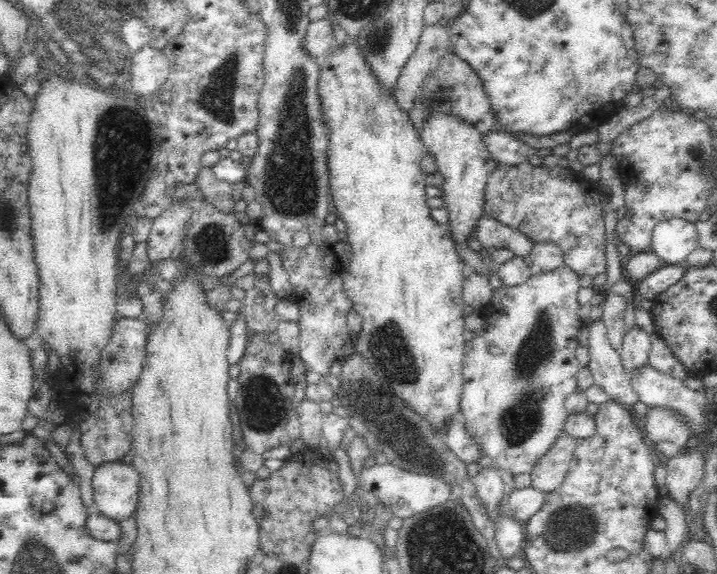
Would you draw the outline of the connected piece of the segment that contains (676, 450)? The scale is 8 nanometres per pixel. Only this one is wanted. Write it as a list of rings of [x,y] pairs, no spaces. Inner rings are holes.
[[[648,407],[643,424],[650,442],[654,444],[654,451],[664,454],[666,458],[674,458],[690,446],[688,428],[669,410]]]

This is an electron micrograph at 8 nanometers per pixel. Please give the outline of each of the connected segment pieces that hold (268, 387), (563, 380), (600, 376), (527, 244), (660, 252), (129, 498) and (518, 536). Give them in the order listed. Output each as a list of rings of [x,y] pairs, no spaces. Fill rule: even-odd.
[[[268,273],[255,275],[254,286],[246,291],[245,299],[240,300],[238,311],[247,326],[248,342],[246,353],[238,362],[240,386],[234,403],[246,448],[261,455],[286,441],[284,426],[294,408],[296,384],[289,381],[293,353],[284,350],[277,333],[280,322],[280,314],[276,314],[277,301]]]
[[[563,263],[562,266],[556,267],[549,271],[535,271],[535,273],[524,284],[505,286],[502,285],[498,290],[493,291],[492,298],[481,310],[481,316],[485,320],[486,329],[477,334],[475,338],[468,340],[465,346],[465,354],[463,361],[463,389],[460,393],[460,414],[465,418],[465,431],[468,436],[474,439],[479,445],[484,455],[494,461],[494,464],[502,472],[509,474],[531,473],[534,466],[538,464],[540,458],[550,450],[550,447],[560,432],[564,431],[569,413],[565,409],[564,402],[571,396],[572,392],[577,388],[577,374],[581,368],[578,365],[576,357],[576,349],[579,347],[576,341],[578,330],[583,324],[580,322],[580,302],[578,302],[578,290],[580,285],[580,275],[570,265]]]
[[[596,320],[591,323],[587,347],[590,356],[590,363],[587,368],[593,374],[594,383],[602,387],[610,399],[632,409],[639,398],[634,387],[632,387],[630,376],[626,374],[623,368],[619,351],[614,349],[612,343],[608,340],[608,331],[603,320]]]
[[[484,216],[479,223],[478,242],[484,249],[493,247],[494,249],[506,248],[514,253],[514,256],[528,258],[535,242],[530,240],[524,233],[515,230],[499,222],[494,217]]]
[[[672,218],[655,225],[648,250],[664,264],[674,264],[681,263],[696,247],[698,243],[693,222]]]
[[[122,460],[100,463],[95,468],[91,485],[94,501],[102,515],[121,521],[135,512],[140,487],[139,474],[132,463],[123,464]]]
[[[502,516],[495,524],[495,541],[497,542],[501,558],[510,558],[524,550],[524,525],[510,516]]]

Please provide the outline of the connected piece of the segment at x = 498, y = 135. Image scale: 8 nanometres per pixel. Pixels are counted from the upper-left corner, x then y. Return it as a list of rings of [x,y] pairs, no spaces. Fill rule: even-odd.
[[[489,131],[483,136],[483,142],[487,145],[491,157],[497,163],[506,165],[518,165],[526,163],[528,156],[533,154],[534,150],[527,146],[517,136],[507,132]]]

